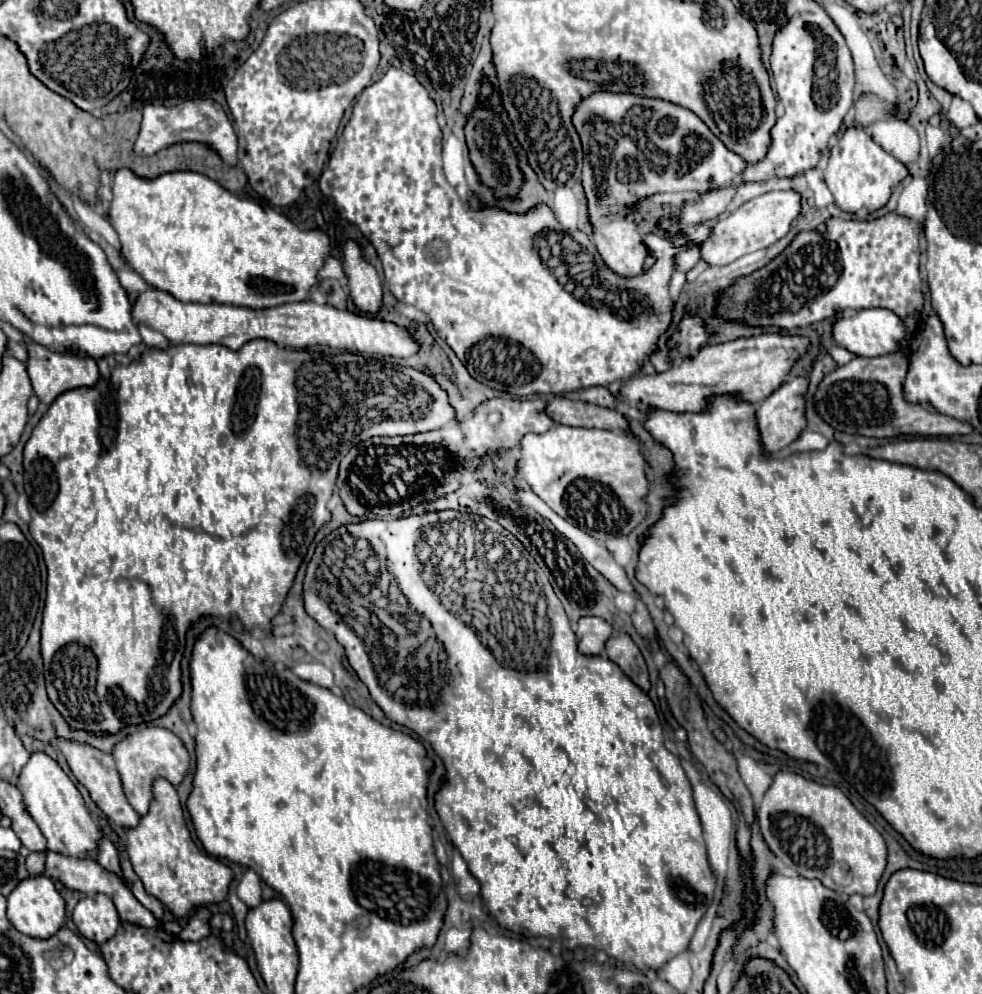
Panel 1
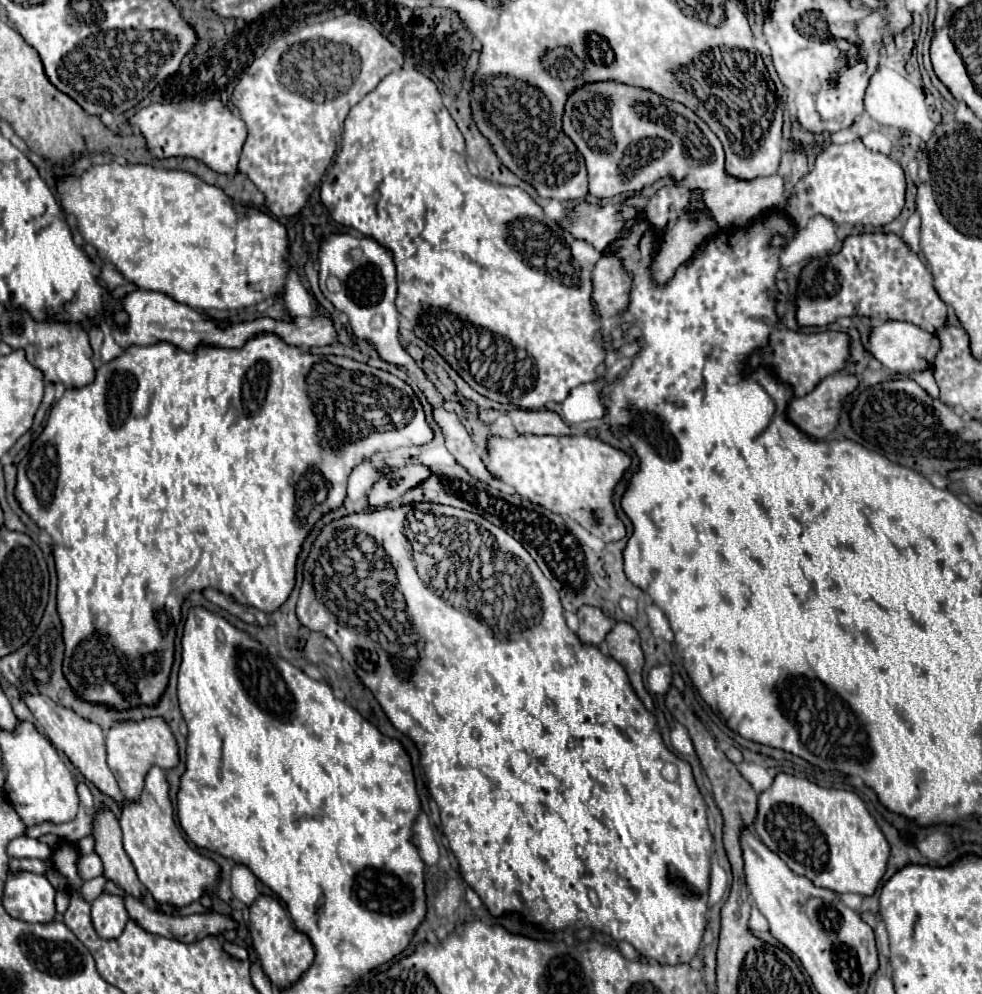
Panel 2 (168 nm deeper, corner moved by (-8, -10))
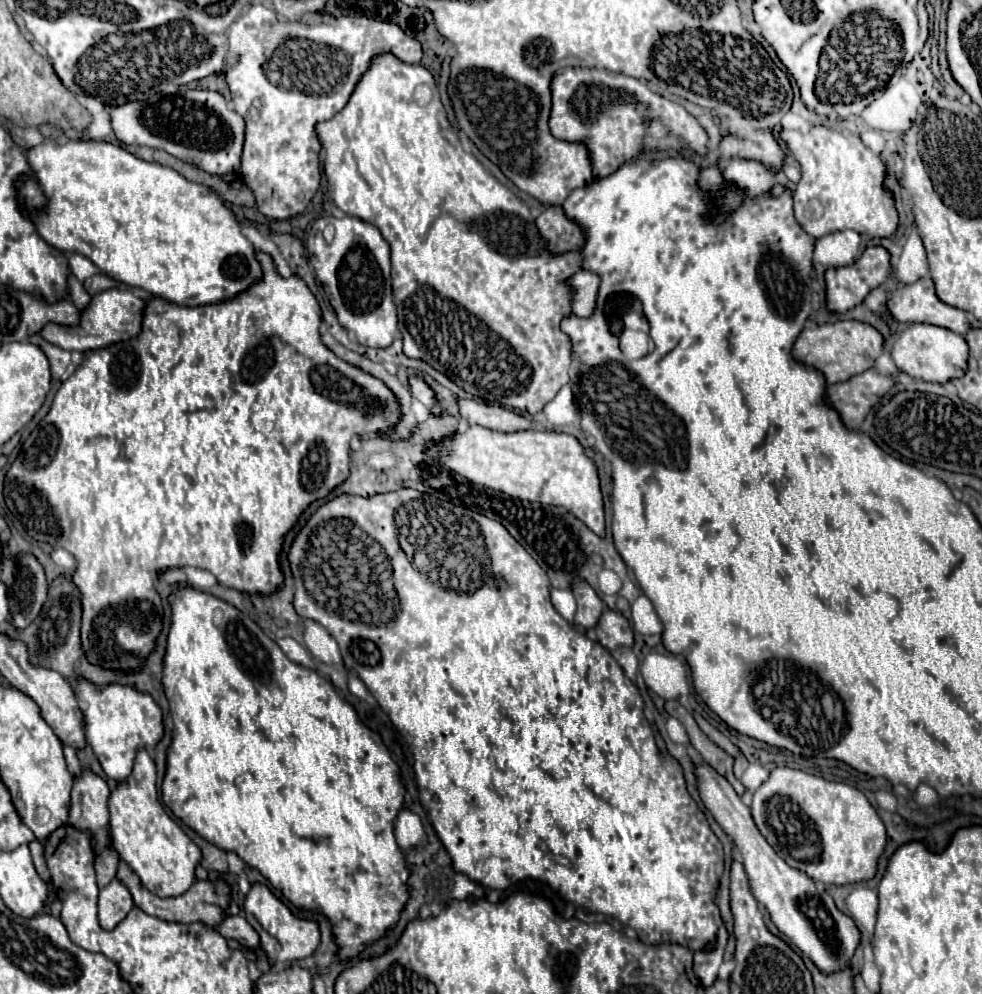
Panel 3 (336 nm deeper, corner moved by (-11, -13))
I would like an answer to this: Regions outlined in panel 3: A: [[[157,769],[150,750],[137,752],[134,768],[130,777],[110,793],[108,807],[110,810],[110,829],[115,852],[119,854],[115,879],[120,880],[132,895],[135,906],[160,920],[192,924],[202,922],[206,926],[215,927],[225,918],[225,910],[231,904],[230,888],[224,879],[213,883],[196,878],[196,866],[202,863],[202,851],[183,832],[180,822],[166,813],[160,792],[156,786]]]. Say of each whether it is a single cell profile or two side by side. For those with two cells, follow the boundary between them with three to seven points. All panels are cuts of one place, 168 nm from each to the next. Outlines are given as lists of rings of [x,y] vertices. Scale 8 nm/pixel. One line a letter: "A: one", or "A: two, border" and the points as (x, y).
A: two, border (119, 858), (138, 876), (139, 880), (146, 887), (159, 897), (180, 895), (196, 879)

